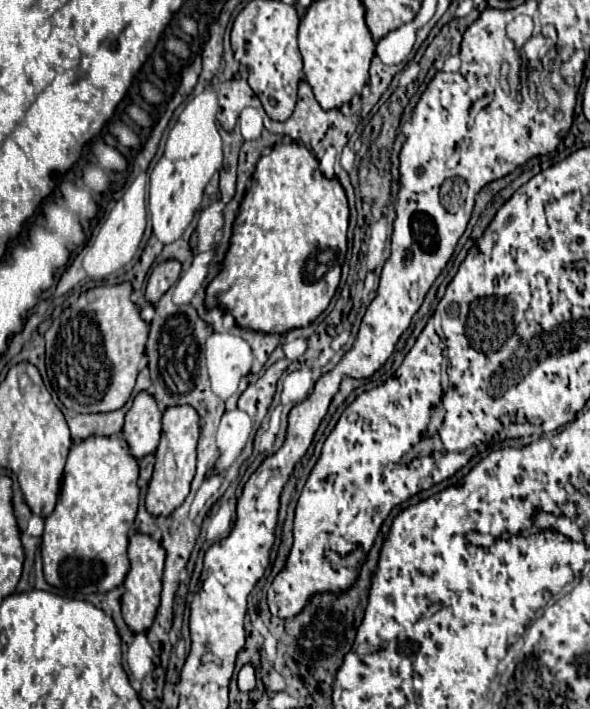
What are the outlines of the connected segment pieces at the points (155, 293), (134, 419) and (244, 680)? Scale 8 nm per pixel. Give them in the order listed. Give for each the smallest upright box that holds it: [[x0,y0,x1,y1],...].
[[145,260,181,304],[123,392,163,460],[237,664,257,692]]

